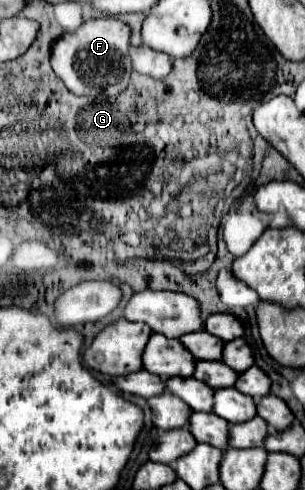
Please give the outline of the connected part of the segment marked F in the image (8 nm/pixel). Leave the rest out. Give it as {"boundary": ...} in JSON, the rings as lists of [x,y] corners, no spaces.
{"boundary":[[[97,18],[83,22],[75,32],[65,32],[51,48],[53,72],[77,96],[119,94],[127,88],[131,76],[129,62],[129,26],[115,18]]]}

